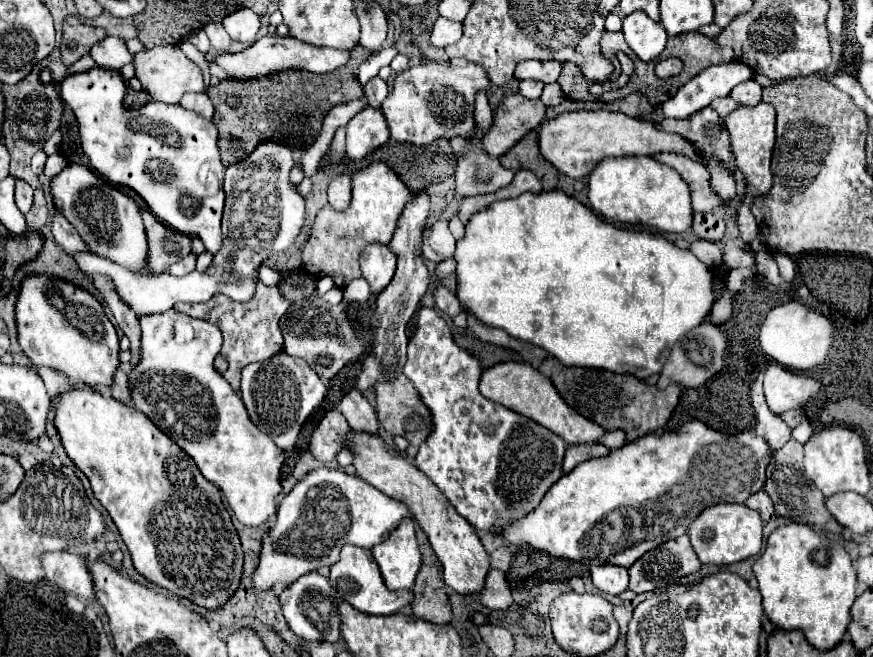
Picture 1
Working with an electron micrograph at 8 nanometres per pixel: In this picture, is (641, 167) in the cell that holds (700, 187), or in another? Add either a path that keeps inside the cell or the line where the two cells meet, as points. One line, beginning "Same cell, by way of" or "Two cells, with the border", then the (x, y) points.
Two cells, with the border (654, 157), (662, 162), (662, 164), (667, 164), (674, 168), (674, 170), (677, 170), (679, 175), (688, 183), (695, 213)

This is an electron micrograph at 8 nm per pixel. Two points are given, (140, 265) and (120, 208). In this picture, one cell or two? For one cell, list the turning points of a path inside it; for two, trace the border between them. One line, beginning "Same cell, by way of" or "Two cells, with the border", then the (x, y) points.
Same cell, by way of (128, 237)

